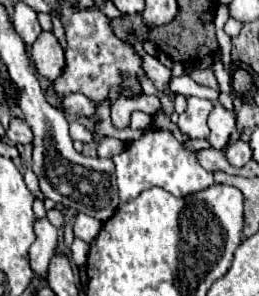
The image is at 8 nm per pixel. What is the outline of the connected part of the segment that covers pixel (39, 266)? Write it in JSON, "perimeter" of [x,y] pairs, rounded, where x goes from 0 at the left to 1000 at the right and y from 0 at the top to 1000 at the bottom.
{"perimeter":[[[181,736],[135,743],[127,764],[135,764],[135,818],[112,845],[120,905],[151,939],[166,939],[181,926],[189,878],[197,878],[212,831],[220,831],[220,770],[197,764],[197,750]]]}

